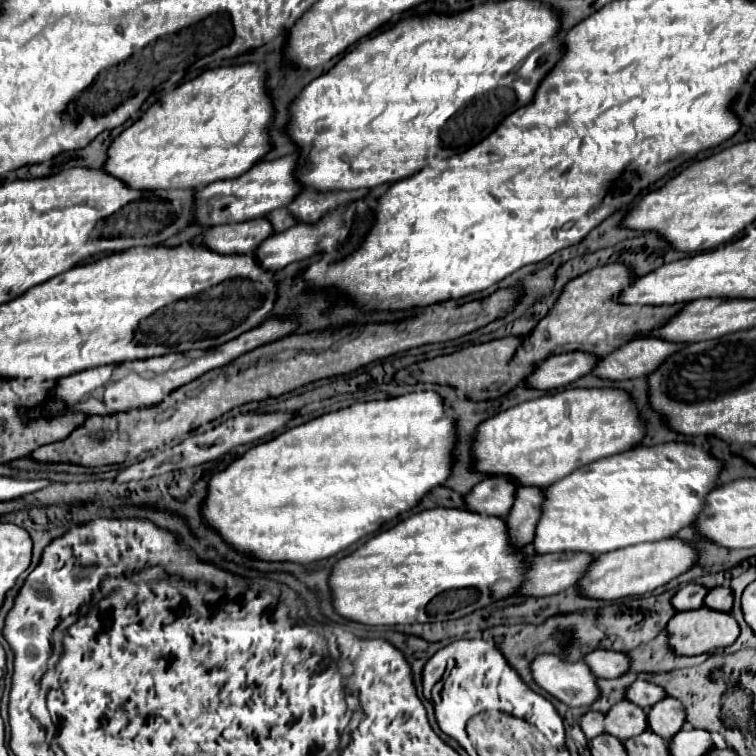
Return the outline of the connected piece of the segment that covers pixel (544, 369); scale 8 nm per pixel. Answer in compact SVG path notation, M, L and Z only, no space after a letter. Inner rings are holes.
M567 352L567 354L549 356L527 378L527 384L541 390L567 386L575 382L577 378L591 374L597 366L597 360L601 358L597 358L595 354L585 354L585 352Z

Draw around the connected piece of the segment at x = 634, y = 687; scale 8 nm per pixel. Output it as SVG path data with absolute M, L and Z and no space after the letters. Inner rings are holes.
M637 680L627 690L627 700L641 706L643 710L649 710L649 706L653 706L653 702L659 702L661 698L667 698L665 690L661 690L661 686L653 684L653 682L645 682L645 680Z

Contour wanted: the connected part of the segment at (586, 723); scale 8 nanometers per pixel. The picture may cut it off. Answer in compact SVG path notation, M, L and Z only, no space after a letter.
M593 710L587 712L585 716L581 716L581 728L583 728L587 740L593 740L593 738L597 738L599 734L605 732L605 724L603 724L603 720L605 720L605 714L601 714L601 712L593 712Z

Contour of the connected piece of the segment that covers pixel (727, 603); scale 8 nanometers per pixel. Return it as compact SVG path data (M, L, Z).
M719 586L709 590L709 594L705 596L705 606L719 610L719 612L731 612L733 608L733 592L727 586Z

